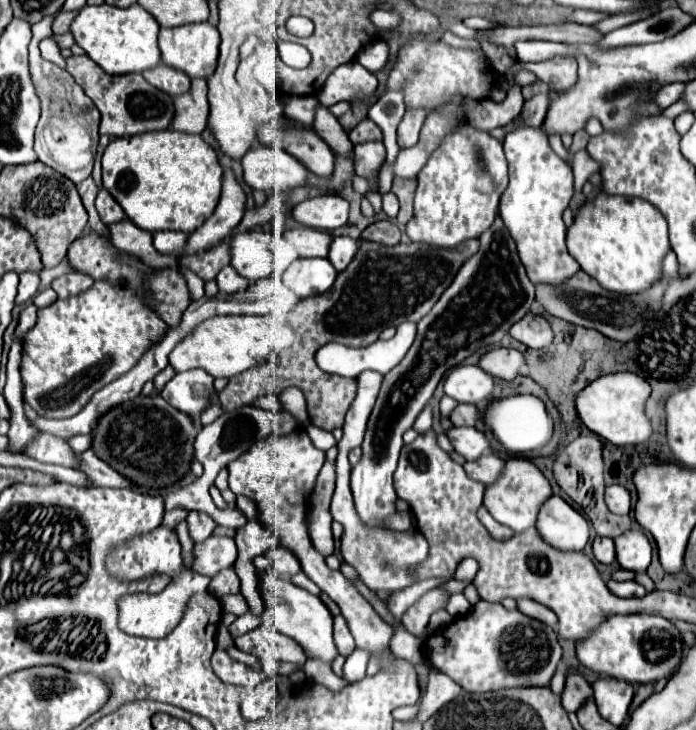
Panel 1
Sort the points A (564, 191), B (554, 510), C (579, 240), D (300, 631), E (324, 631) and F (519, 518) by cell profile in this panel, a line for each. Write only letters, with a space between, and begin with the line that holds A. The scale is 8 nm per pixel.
A
B
C
D E
F

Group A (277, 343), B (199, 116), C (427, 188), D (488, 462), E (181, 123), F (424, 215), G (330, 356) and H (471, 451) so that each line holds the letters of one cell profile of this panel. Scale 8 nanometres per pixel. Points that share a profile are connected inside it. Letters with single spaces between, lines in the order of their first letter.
A
B E
C F
D
G
H

